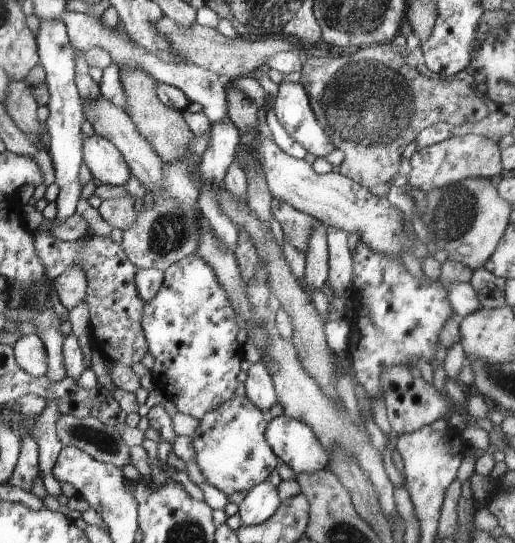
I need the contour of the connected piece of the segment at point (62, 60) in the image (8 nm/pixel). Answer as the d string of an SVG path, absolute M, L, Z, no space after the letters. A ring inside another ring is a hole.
M40 20L41 27L35 36L39 64L46 72L46 82L49 92L47 104L50 116L45 122L45 127L50 134L49 155L55 170L55 183L60 188L60 194L56 199L58 222L67 221L77 211L78 203L81 201L81 190L83 186L79 181L79 174L83 161L82 123L86 120L83 113L83 100L80 98L75 85L75 49L70 44L66 27L61 20Z

